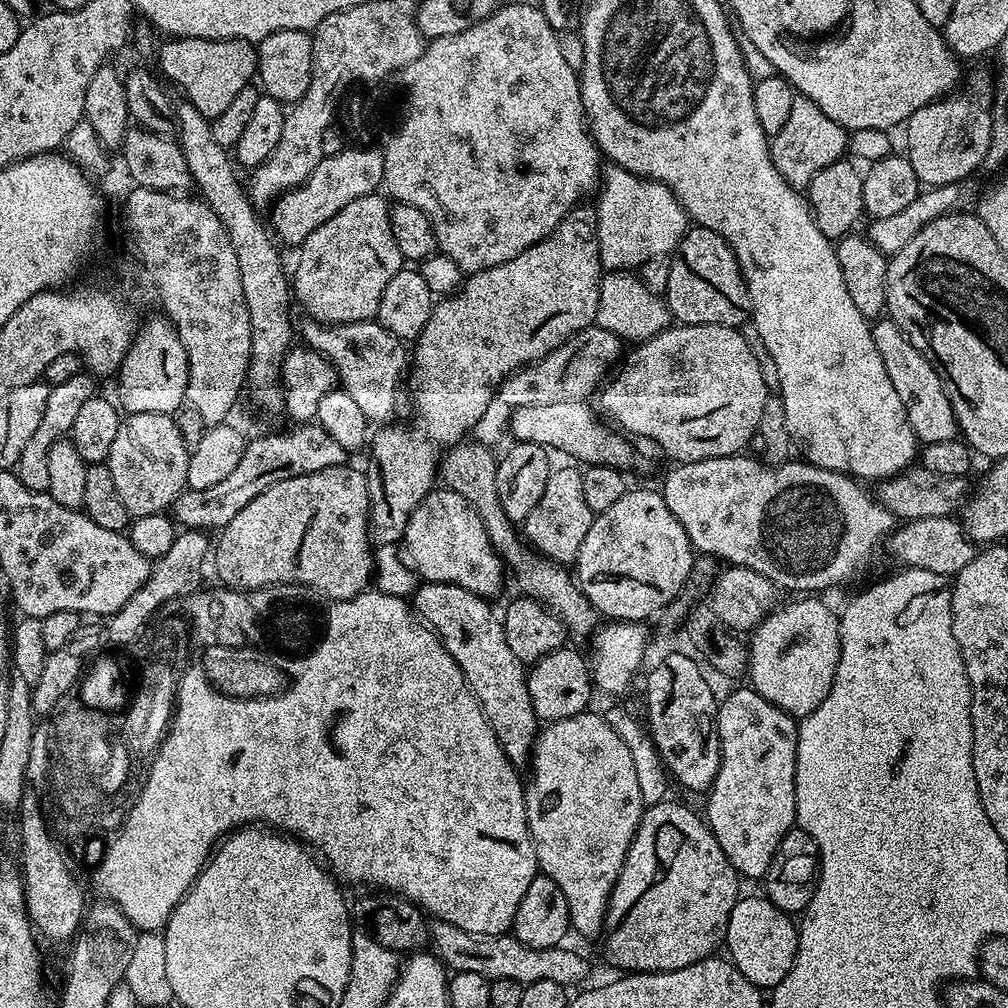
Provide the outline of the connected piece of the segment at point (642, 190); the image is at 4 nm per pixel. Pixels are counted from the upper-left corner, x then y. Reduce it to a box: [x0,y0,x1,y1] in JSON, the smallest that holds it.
[594,166,690,270]

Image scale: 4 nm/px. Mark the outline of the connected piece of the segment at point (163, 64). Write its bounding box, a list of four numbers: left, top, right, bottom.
[160,36,256,120]

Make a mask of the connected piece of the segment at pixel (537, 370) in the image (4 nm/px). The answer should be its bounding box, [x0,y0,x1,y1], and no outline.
[498,326,621,410]

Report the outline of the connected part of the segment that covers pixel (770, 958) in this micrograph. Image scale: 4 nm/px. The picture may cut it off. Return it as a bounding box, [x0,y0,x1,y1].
[724,895,798,990]

